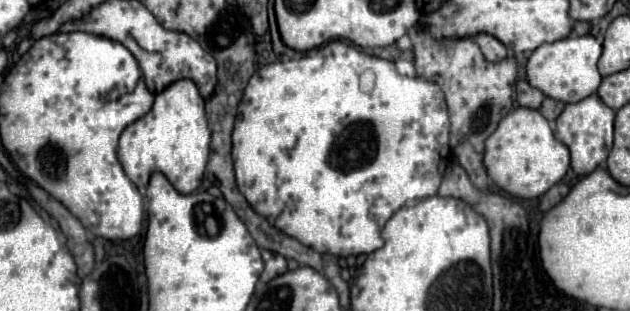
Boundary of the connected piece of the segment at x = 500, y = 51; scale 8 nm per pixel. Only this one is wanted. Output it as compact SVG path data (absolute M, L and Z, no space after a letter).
M478 33L474 39L480 45L480 49L482 49L482 53L484 53L484 57L488 61L502 61L502 59L506 59L506 55L508 55L506 47L496 37L492 37L488 33Z

